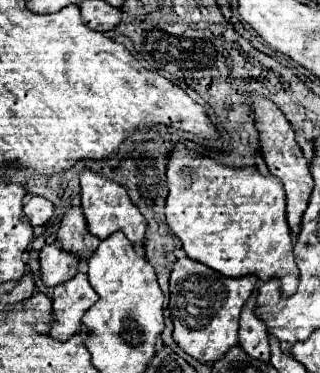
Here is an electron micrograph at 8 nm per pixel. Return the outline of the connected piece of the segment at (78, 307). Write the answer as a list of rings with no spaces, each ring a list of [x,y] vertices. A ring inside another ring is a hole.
[[[77,273],[69,281],[55,285],[51,293],[55,323],[49,335],[65,341],[81,329],[81,317],[97,301],[97,293],[91,289],[85,273]]]

